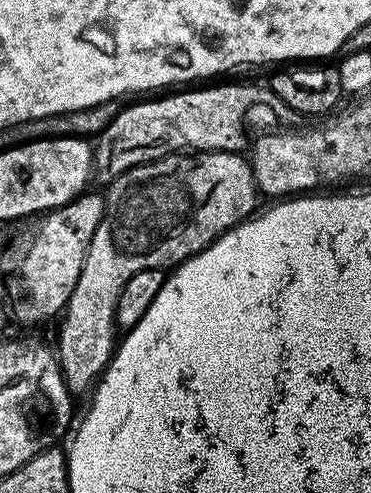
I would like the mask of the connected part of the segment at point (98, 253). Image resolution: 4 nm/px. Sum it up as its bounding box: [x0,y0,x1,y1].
[58,151,256,395]

